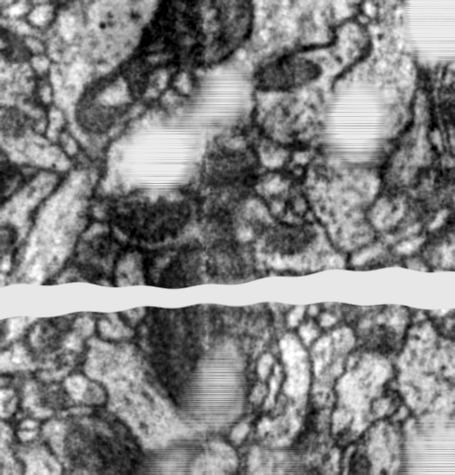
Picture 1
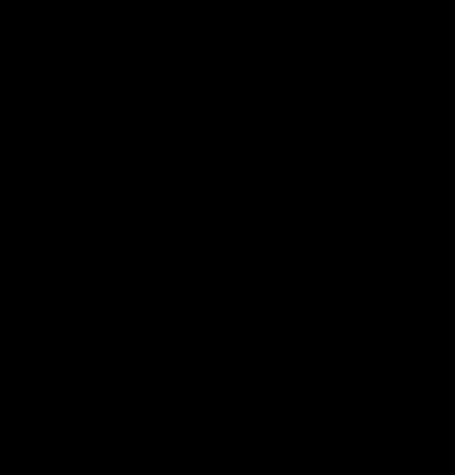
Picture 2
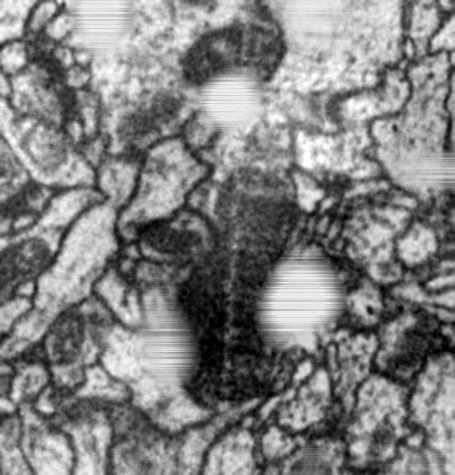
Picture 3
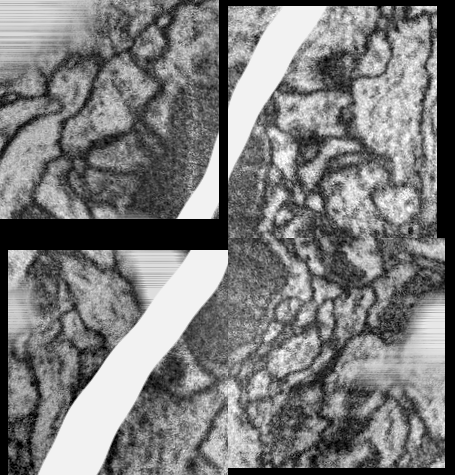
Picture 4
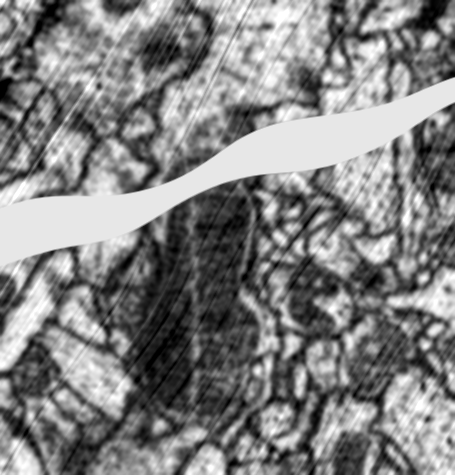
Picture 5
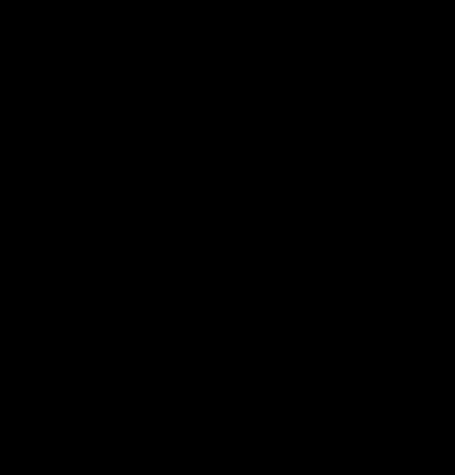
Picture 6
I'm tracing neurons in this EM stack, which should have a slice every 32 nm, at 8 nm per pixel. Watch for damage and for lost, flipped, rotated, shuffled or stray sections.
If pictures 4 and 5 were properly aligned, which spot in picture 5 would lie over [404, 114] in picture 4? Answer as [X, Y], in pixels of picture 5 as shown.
[381, 162]

